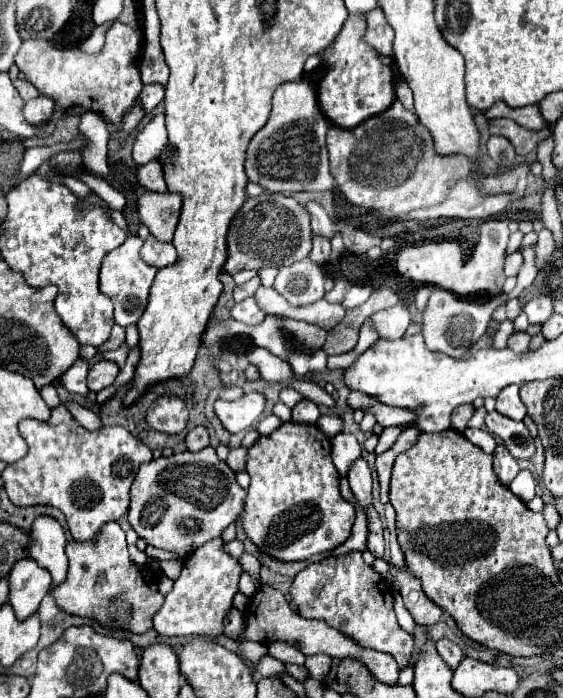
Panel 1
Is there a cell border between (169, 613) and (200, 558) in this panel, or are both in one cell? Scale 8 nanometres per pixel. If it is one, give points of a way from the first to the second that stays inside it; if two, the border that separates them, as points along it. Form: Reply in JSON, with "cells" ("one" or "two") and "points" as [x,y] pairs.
{"cells":"one","points":[[188,615],[194,601],[204,583]]}

